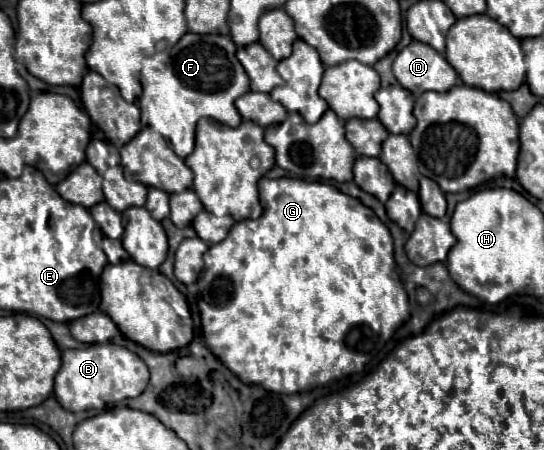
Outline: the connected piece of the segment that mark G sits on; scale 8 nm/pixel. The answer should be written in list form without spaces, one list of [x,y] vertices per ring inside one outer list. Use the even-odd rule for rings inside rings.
[[[262,179],[258,183],[260,187],[260,201],[264,205],[264,213],[256,221],[238,221],[230,235],[216,245],[210,245],[210,249],[204,255],[204,271],[198,279],[200,289],[200,301],[198,309],[202,315],[202,331],[208,349],[234,373],[242,383],[254,383],[256,387],[262,387],[266,391],[274,393],[302,393],[316,389],[320,385],[326,385],[334,379],[340,379],[344,375],[352,375],[362,371],[376,351],[384,347],[384,343],[394,335],[394,331],[404,325],[410,317],[408,307],[408,295],[400,281],[400,275],[396,271],[394,263],[394,247],[392,247],[392,235],[386,229],[386,225],[376,217],[372,209],[362,205],[358,199],[340,193],[336,187],[318,183],[318,181],[304,181],[304,179]],[[250,239],[256,241],[256,245],[250,243]]]

